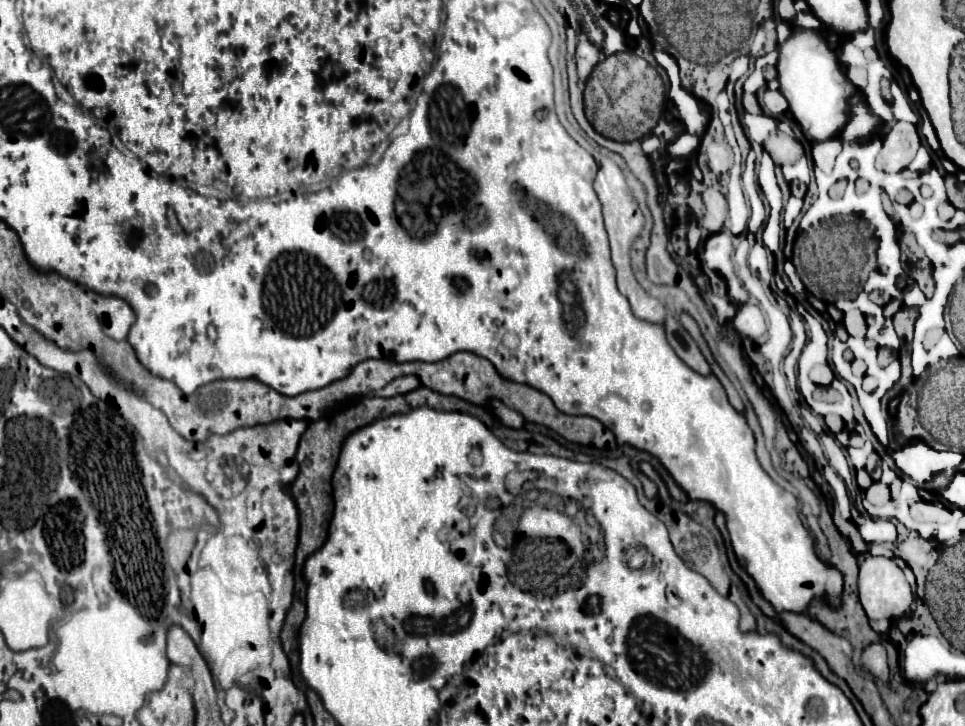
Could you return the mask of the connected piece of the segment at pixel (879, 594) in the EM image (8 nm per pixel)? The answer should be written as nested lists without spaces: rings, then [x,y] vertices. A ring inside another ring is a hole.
[[[866,554],[866,558],[860,562],[858,586],[860,586],[860,604],[862,604],[862,608],[870,620],[902,618],[914,602],[912,586],[908,584],[902,568],[894,560],[884,558],[884,556]]]

